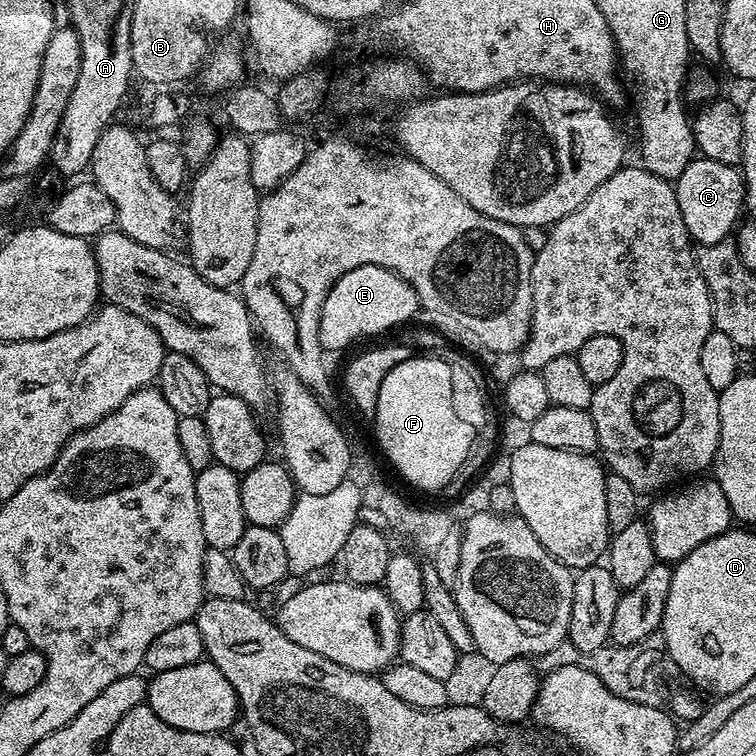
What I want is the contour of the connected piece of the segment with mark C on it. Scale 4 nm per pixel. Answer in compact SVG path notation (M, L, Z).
M697 155L682 170L674 182L678 210L682 210L682 222L686 222L688 236L697 245L720 244L729 239L732 223L742 216L739 204L744 208L744 177L741 169L734 164L714 162L710 158Z

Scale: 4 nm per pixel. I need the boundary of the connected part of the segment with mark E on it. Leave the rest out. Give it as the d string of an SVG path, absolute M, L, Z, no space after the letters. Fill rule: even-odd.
M376 264L362 266L342 274L338 282L330 290L326 302L322 306L320 315L320 341L322 346L329 352L336 352L347 344L355 342L359 336L376 336L387 328L396 328L415 317L420 308L420 299L414 294L414 290L405 282L401 276L391 272L389 268L380 268Z

